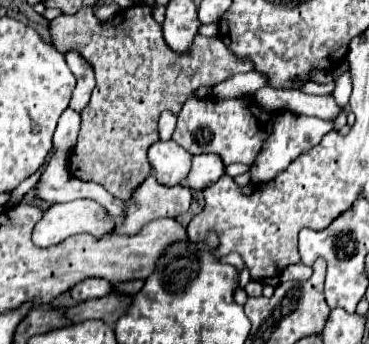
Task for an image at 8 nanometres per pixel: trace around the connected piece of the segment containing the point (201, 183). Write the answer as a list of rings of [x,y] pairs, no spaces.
[[[195,155],[191,171],[187,175],[187,185],[191,189],[205,189],[221,179],[225,173],[225,165],[219,155]]]

